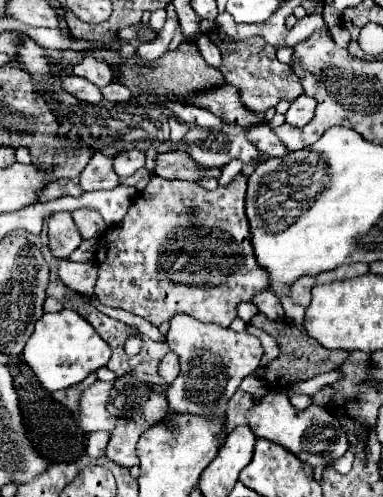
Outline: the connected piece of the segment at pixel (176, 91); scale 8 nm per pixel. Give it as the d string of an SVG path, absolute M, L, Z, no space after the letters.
M180 42L180 46L176 50L168 50L164 52L160 58L152 60L146 64L146 60L142 60L138 54L134 54L128 60L122 60L118 64L122 78L126 80L124 84L134 92L134 94L154 94L158 98L186 98L198 90L206 90L212 86L220 86L224 82L220 70L208 66L198 50L196 42Z

